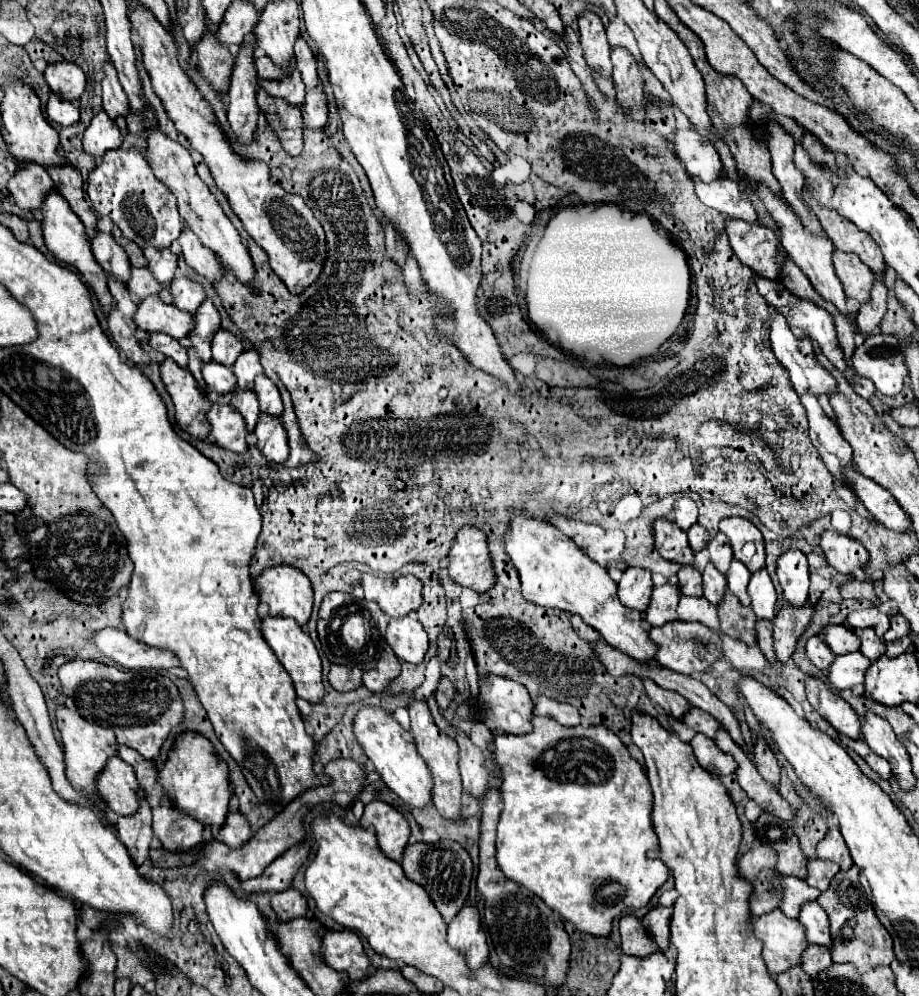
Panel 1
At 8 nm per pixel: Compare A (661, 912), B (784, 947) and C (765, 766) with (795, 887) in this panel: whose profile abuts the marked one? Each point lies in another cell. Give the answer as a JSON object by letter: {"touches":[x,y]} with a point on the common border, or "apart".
{"A":"apart","B":{"touches":[787,915]},"C":"apart"}

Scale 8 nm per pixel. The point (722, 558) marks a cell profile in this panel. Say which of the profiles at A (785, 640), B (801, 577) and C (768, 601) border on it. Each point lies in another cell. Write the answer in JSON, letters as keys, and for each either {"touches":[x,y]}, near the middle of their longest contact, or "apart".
{"A":"apart","B":"apart","C":"apart"}

